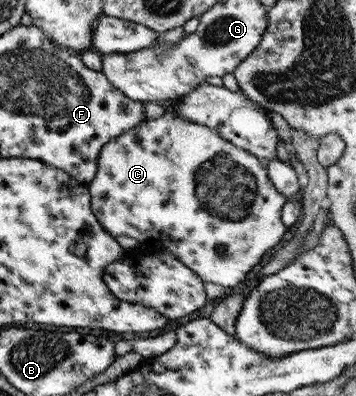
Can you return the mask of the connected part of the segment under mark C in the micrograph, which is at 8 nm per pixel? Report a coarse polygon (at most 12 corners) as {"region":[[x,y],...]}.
{"region":[[166,110],[86,185],[115,238],[232,287],[281,242],[265,161]]}

